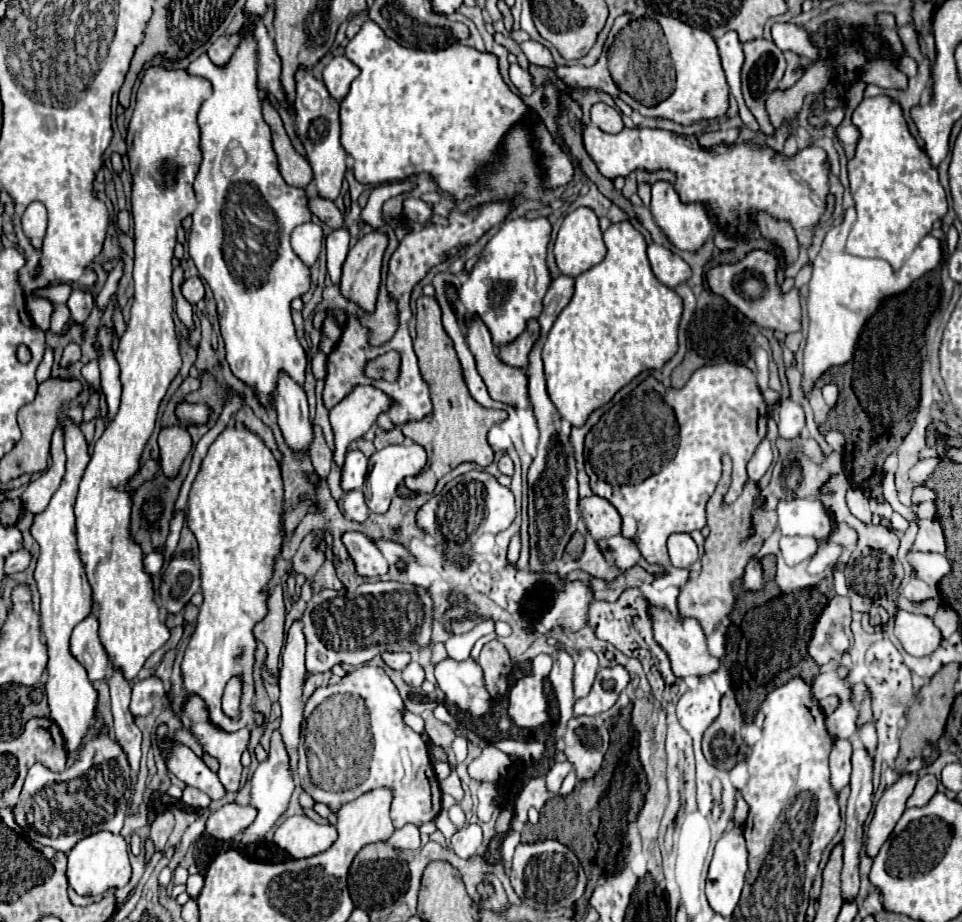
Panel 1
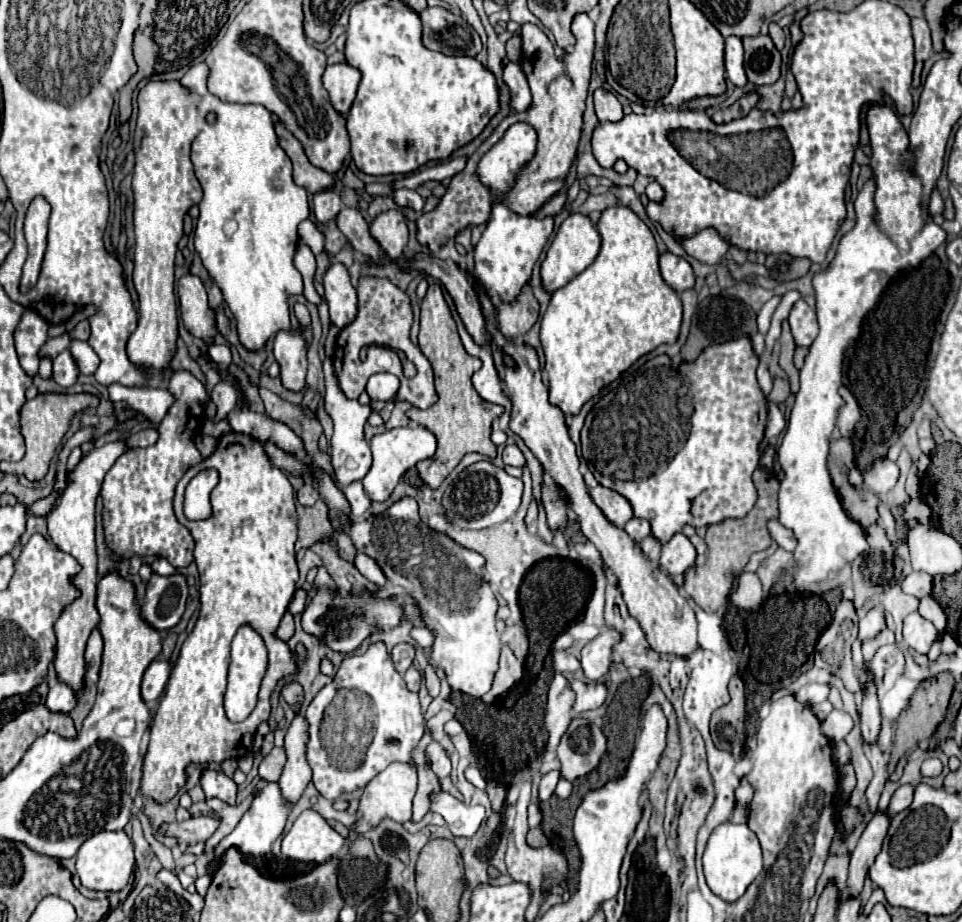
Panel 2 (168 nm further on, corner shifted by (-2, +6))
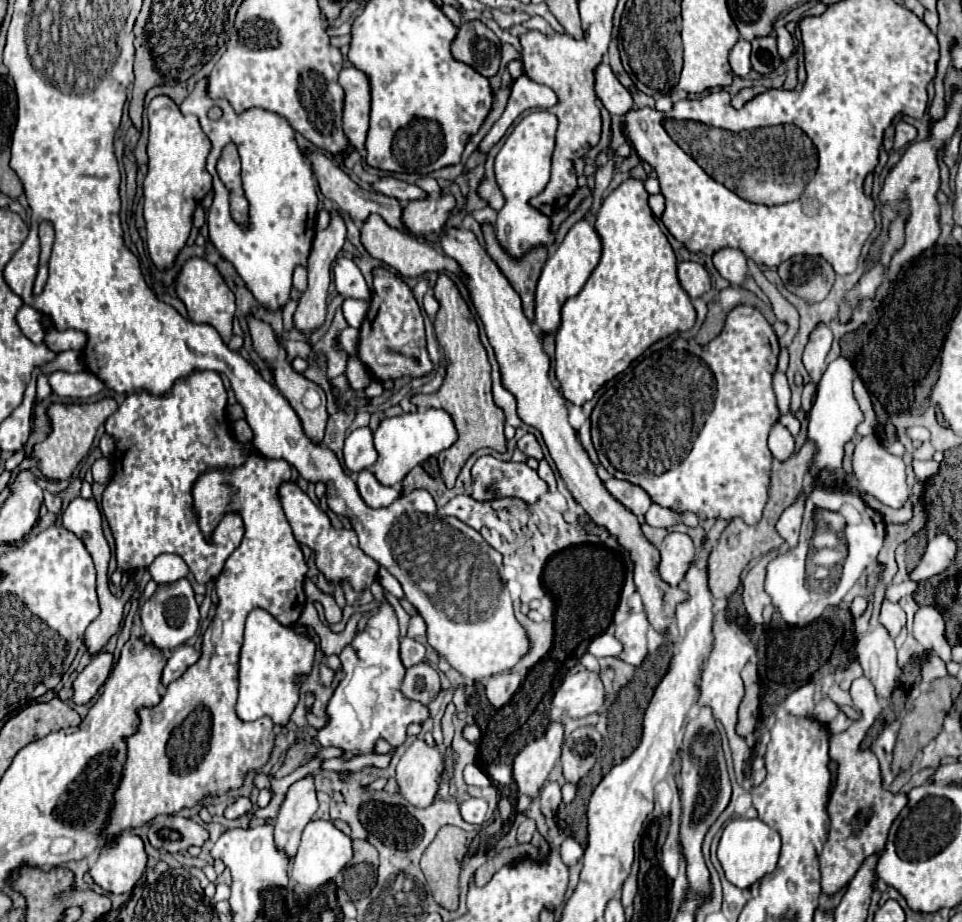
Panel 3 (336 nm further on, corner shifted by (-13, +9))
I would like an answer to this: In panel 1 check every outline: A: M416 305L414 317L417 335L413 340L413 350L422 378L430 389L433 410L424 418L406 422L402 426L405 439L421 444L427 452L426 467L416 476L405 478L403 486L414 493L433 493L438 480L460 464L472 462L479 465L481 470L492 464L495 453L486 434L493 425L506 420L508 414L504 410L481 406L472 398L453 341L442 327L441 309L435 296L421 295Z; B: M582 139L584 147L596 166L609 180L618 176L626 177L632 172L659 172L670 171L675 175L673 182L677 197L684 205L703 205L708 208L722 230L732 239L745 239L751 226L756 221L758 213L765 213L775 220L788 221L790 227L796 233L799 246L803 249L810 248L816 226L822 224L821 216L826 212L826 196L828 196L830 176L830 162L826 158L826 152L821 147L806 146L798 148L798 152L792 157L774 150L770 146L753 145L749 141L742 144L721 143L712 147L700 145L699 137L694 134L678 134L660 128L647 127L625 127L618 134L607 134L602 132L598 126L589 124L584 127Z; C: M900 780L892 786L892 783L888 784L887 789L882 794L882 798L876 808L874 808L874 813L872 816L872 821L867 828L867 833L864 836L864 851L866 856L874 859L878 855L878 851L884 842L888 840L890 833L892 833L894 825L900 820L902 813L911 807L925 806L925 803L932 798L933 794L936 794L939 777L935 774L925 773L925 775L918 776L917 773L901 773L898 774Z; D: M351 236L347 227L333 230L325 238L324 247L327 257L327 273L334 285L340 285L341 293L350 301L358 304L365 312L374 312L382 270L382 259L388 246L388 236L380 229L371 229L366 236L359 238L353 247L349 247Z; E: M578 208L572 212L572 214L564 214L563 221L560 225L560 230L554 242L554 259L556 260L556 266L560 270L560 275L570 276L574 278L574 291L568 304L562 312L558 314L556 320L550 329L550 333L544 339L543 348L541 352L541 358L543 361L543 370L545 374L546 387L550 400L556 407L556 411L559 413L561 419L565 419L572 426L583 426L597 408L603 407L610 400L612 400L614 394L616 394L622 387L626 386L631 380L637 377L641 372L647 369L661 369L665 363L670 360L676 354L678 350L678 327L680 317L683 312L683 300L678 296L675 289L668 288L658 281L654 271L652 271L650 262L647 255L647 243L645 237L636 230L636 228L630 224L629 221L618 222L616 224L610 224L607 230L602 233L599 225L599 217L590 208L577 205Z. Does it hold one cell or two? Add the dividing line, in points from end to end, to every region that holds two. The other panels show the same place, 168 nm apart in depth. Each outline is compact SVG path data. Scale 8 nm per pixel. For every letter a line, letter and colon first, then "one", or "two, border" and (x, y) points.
A: one
B: one
C: two, border (918, 776), (910, 795), (905, 801), (907, 807)
D: two, border (349, 247), (341, 268), (340, 284)
E: two, border (603, 233), (602, 238), (606, 248), (605, 256), (595, 265), (580, 273), (575, 279)

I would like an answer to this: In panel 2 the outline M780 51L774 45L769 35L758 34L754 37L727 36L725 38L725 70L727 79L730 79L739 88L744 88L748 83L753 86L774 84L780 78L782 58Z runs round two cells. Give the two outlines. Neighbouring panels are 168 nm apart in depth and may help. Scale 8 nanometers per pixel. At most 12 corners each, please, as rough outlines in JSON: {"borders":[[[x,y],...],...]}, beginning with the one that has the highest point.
{"borders":[[[769,35],[742,39],[753,86],[774,84],[782,58]],[[739,36],[725,38],[725,70],[739,88],[749,82]]]}

